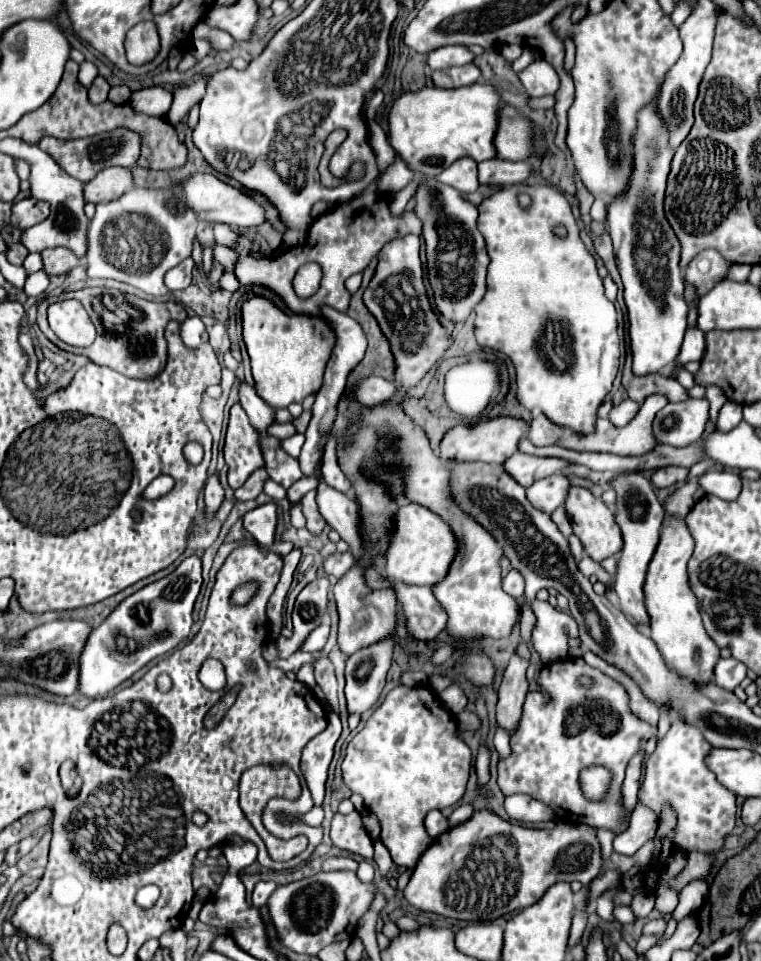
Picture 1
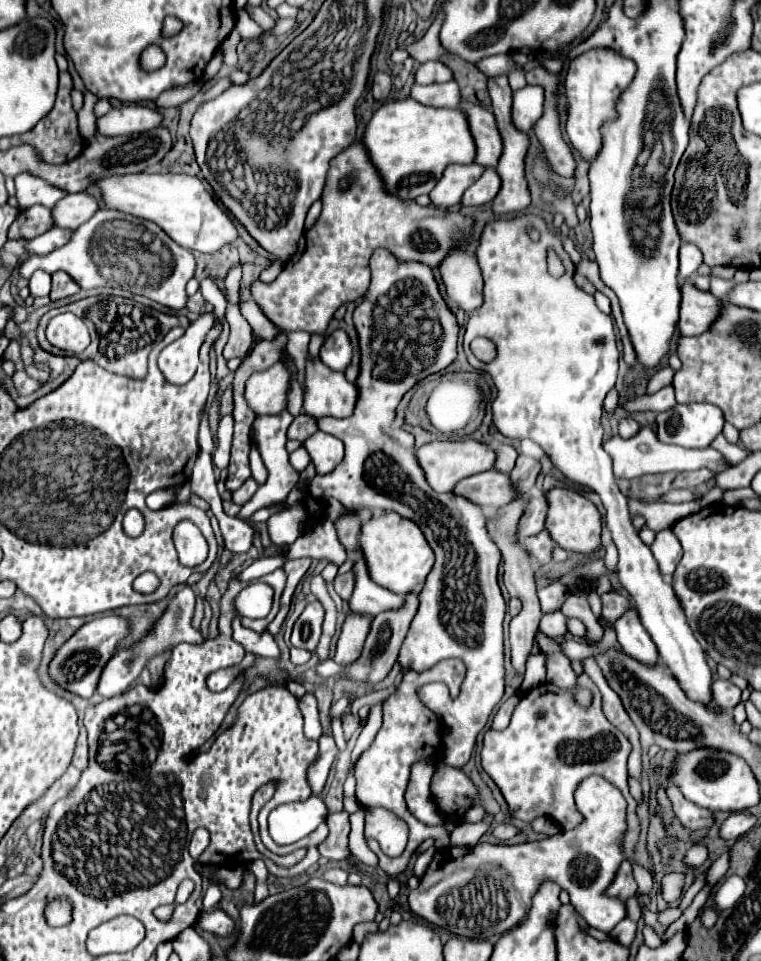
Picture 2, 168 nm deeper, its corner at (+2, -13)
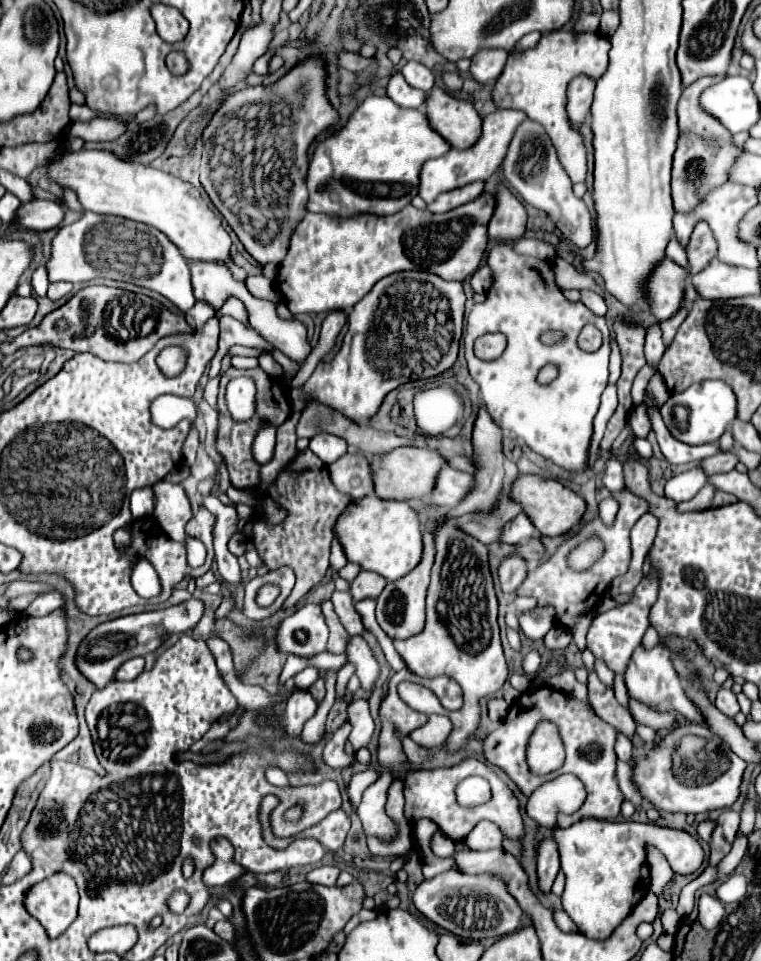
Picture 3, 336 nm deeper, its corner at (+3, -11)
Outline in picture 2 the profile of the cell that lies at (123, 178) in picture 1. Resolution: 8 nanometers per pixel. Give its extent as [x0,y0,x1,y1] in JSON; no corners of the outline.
[51,193,97,229]

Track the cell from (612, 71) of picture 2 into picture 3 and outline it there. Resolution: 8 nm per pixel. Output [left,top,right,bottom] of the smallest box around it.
[566,77,596,127]

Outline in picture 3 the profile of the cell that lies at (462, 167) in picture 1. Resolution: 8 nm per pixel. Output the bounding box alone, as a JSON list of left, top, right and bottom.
[418,109,526,203]

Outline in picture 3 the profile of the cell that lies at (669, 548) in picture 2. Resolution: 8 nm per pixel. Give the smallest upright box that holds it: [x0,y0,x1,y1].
[586,569,658,673]

